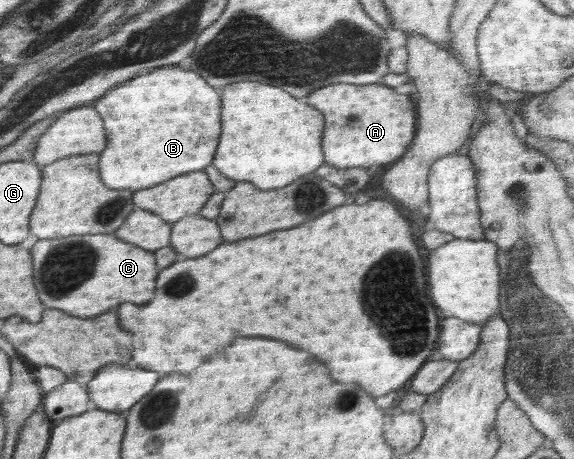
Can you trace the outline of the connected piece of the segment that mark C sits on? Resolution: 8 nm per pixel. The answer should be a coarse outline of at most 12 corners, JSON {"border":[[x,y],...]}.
{"border":[[113,234],[39,240],[48,309],[96,317],[146,303],[154,252]]}

